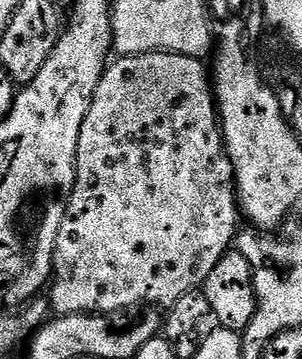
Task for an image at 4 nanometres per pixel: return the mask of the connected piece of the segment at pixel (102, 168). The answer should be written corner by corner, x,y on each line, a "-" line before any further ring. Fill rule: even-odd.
139,53
133,57
117,56
115,60
105,68
102,79
94,91
94,99
90,103
90,111
86,111
86,119
82,123
82,131
78,135
78,151
76,152
76,182
72,188
70,199
68,200
67,205
64,206
62,227
58,231
58,239
56,240
56,254
54,255
54,263
52,264
52,279
50,282
50,293
52,289
50,305
57,314
124,313
125,311
132,311
137,307
144,306
161,307
160,305
164,305
163,307
170,307
175,303
175,301
182,299
182,295
199,290
201,286
203,286
205,279
210,275
210,271
214,271
215,265
218,264
218,259
222,259
222,255
233,248
236,234
238,232
238,224
236,225
236,217
238,218
236,174
232,172
232,164
230,163
228,152
224,146
224,135
220,132
220,119
216,108
214,81
210,76
209,66
207,69
204,64
205,62
201,60
201,58
191,57
190,55
178,55
177,53

